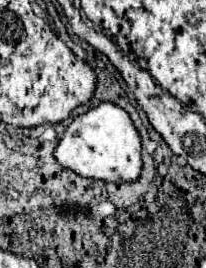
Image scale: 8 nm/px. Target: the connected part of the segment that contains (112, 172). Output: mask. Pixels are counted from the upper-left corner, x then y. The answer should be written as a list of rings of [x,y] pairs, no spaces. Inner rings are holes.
[[[101,103],[73,119],[55,149],[55,159],[81,177],[113,183],[135,183],[141,175],[143,165],[141,135],[131,117],[121,107],[113,103]]]

